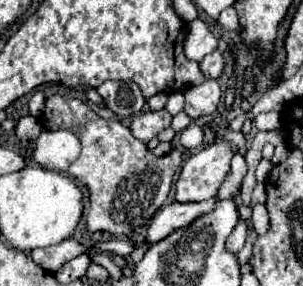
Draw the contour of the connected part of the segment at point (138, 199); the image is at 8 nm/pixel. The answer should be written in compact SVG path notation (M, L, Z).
M60 95L46 99L40 123L46 129L68 129L78 135L82 143L82 153L70 165L68 173L89 194L90 206L85 212L88 231L128 235L132 229L146 225L166 201L174 173L182 165L182 153L178 149L156 157L146 143L132 137L132 131L120 121L102 119L86 103Z

